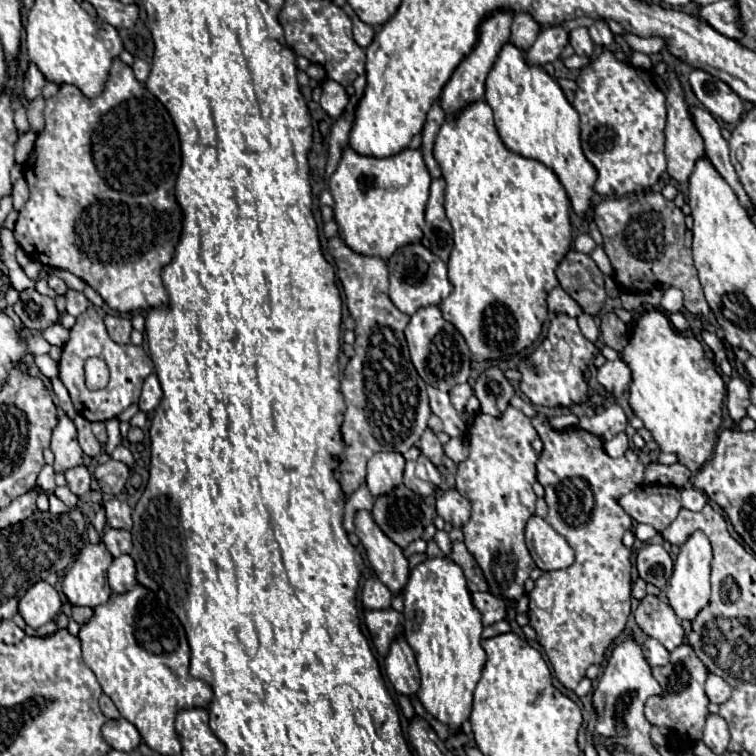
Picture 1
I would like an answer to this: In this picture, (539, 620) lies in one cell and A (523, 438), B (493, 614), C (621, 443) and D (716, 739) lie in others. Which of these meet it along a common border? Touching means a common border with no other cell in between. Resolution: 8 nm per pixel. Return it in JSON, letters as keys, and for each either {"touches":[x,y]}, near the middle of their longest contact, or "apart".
{"A":{"touches":[536,467]},"B":"apart","C":{"touches":[611,456]},"D":"apart"}

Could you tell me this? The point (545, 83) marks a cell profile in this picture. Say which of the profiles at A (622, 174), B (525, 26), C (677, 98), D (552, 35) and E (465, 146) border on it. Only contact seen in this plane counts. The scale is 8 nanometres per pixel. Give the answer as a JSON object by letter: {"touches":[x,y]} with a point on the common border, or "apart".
{"A":{"touches":[582,147]},"B":{"touches":[516,46]},"C":"apart","D":{"touches":[528,62]},"E":{"touches":[527,156]}}

